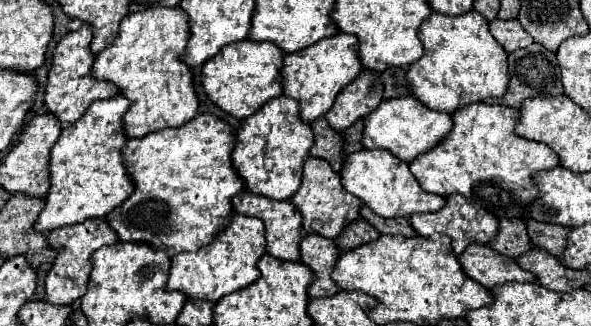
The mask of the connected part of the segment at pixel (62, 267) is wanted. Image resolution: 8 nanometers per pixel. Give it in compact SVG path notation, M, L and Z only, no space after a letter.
M92 218L82 224L56 228L48 232L46 240L52 246L52 250L56 250L56 258L46 276L46 298L44 300L54 306L70 306L86 294L86 286L90 278L90 256L106 244L116 244L118 236L114 234L114 230L108 226L104 218Z

